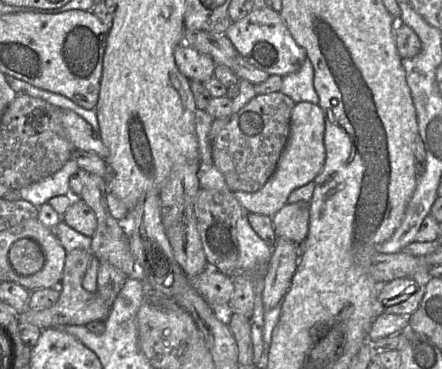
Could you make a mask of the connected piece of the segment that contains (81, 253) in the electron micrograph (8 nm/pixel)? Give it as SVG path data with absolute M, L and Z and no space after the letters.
M73 249L66 254L63 275L60 282L61 290L58 301L50 308L35 310L28 309L19 314L23 324L31 324L40 329L65 325L86 325L90 321L104 320L108 318L111 308L96 294L88 292L83 288L82 282L87 268L92 259L90 251Z

